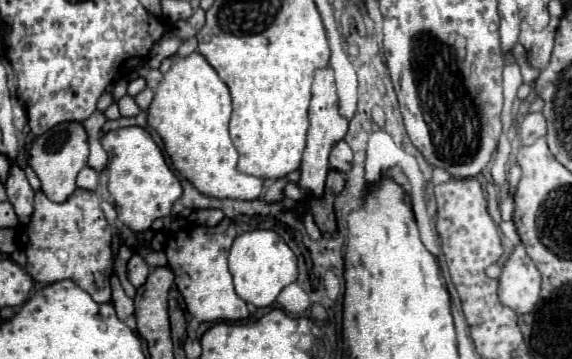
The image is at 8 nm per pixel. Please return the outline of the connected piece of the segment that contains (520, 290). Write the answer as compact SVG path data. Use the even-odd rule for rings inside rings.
M518 244L502 268L498 296L502 304L512 308L516 314L528 314L540 298L538 292L540 272L528 258L524 246Z

